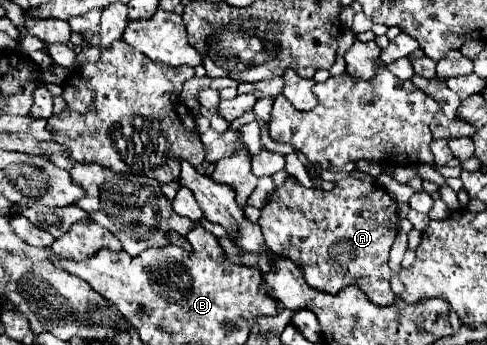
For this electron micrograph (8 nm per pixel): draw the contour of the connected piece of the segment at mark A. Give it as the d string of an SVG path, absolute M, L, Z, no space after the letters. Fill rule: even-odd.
M353 176L337 182L337 186L329 192L319 188L305 188L295 178L287 178L271 196L271 200L261 208L259 226L263 230L267 248L275 254L291 258L305 270L305 280L311 288L327 294L337 294L345 286L359 286L373 304L389 306L395 300L395 294L389 286L391 270L389 270L389 250L397 236L395 226L395 202L389 194L375 184L361 182Z

